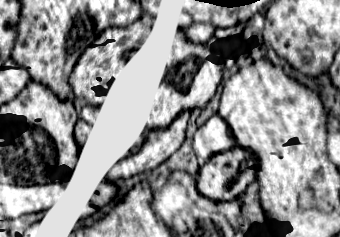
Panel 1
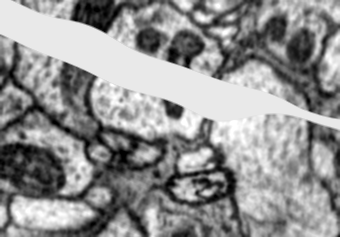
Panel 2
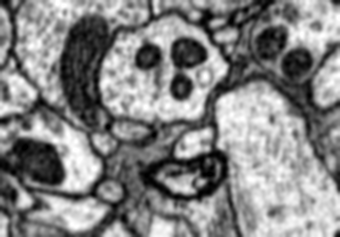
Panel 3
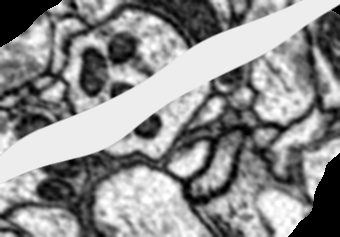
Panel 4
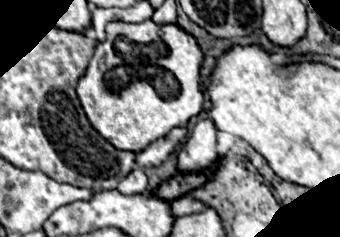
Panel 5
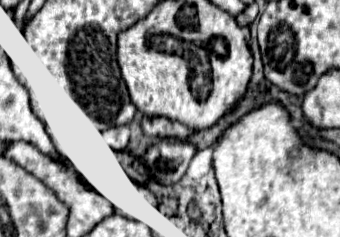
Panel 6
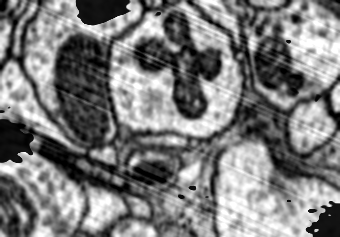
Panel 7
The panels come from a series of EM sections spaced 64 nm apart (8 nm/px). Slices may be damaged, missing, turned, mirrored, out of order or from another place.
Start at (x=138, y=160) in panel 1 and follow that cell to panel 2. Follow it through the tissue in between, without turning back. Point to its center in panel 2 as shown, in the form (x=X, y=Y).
(x=147, y=153)

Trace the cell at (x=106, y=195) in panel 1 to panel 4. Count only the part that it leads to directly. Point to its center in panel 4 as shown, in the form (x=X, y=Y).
(x=263, y=135)

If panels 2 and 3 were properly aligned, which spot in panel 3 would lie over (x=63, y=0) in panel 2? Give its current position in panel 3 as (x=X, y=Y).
(x=60, y=20)

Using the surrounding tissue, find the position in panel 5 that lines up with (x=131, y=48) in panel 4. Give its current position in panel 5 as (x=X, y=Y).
(x=117, y=89)

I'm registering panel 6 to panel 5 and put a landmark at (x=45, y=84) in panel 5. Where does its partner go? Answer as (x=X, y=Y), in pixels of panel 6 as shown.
(x=95, y=11)

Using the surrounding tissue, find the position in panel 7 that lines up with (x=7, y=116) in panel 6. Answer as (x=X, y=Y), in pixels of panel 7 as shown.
(x=16, y=107)

